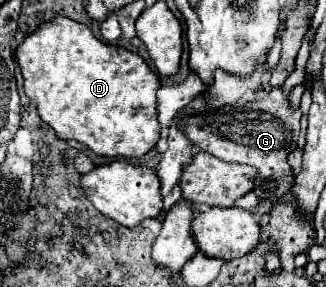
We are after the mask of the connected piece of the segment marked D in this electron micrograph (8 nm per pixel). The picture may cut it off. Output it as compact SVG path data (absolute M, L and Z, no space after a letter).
M56 16L50 22L42 22L24 38L16 48L16 62L24 76L26 96L36 104L40 118L54 128L58 138L78 140L94 154L108 158L142 156L156 146L160 138L160 126L156 120L156 90L160 88L160 80L138 54L94 38L86 24Z

